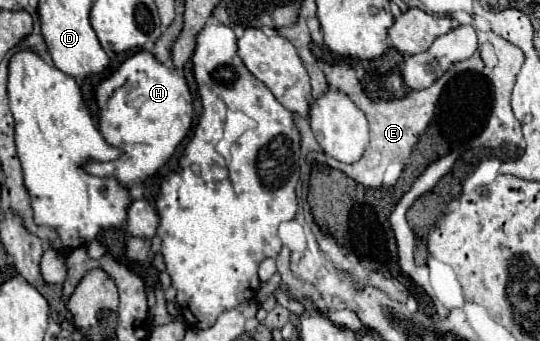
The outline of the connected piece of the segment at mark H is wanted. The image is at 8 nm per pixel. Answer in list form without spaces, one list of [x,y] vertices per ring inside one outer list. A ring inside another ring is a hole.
[[[144,50],[126,58],[96,86],[96,100],[100,108],[98,130],[122,154],[114,162],[88,162],[84,170],[100,178],[112,176],[128,190],[152,176],[174,154],[192,126],[192,96],[184,76],[170,72]]]

